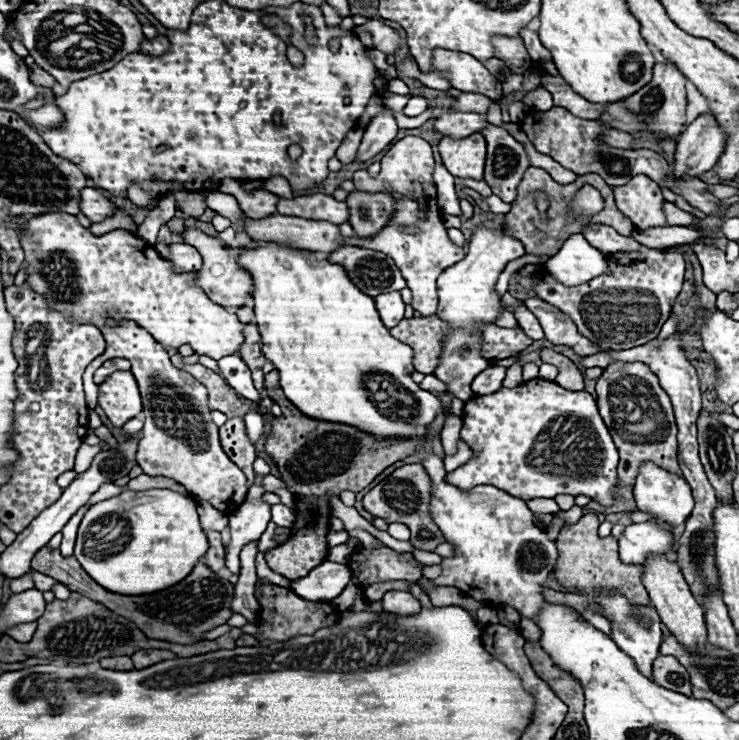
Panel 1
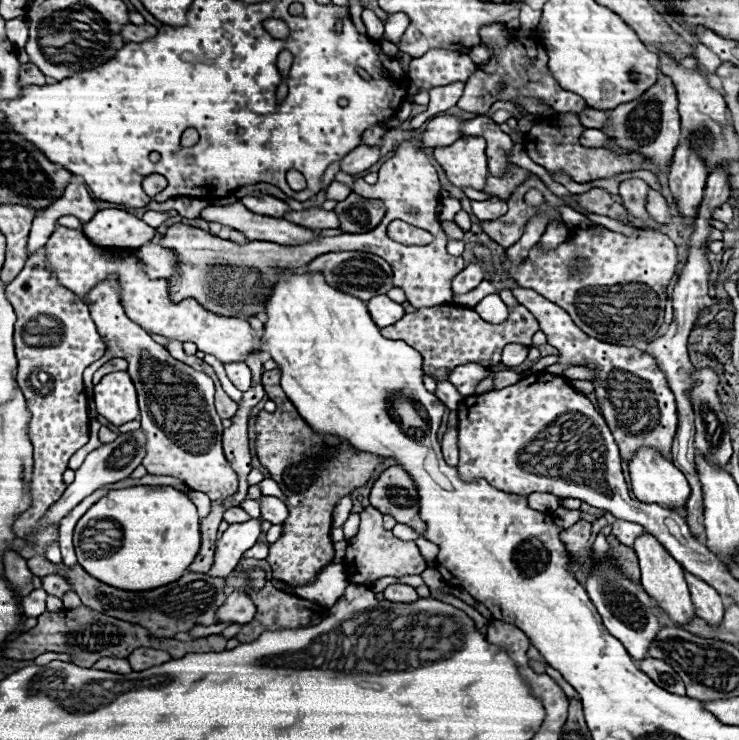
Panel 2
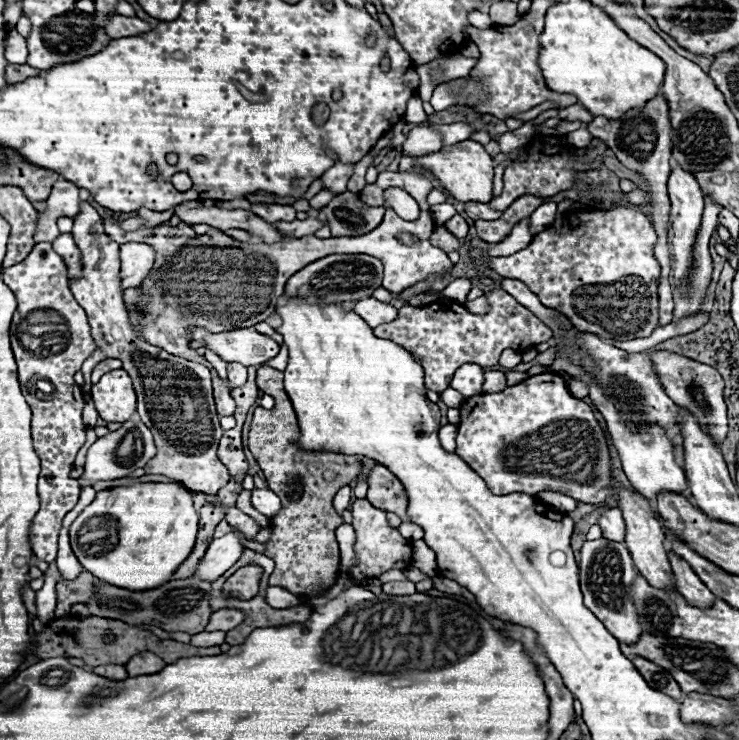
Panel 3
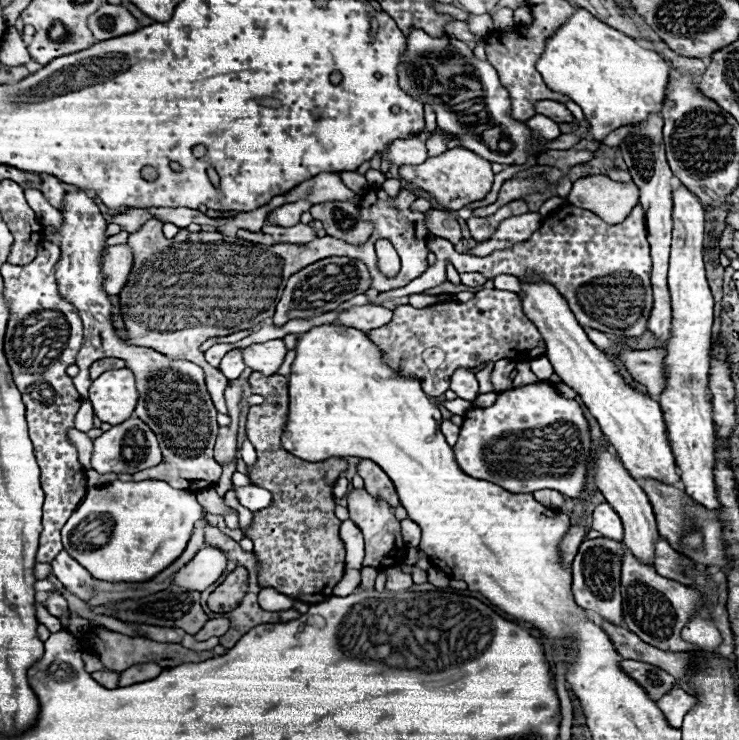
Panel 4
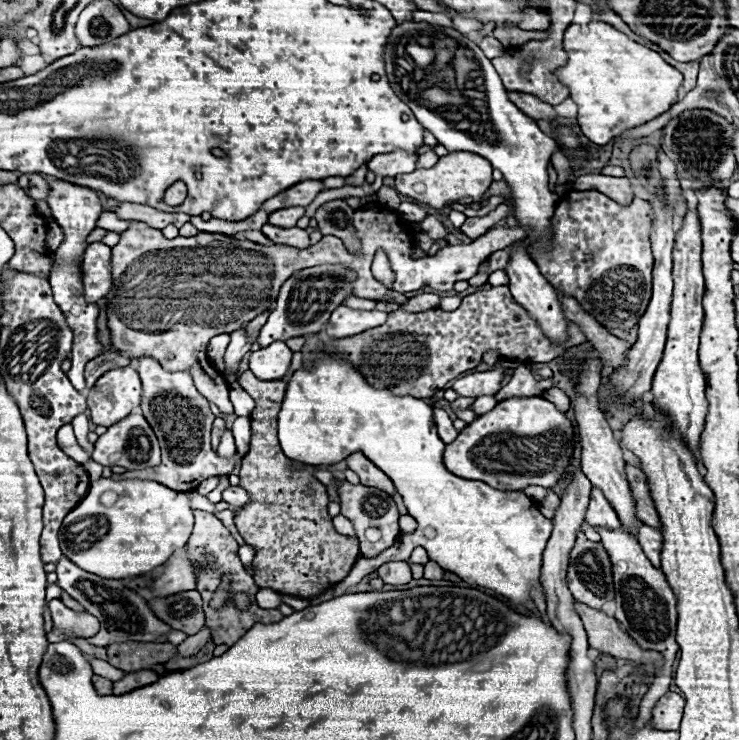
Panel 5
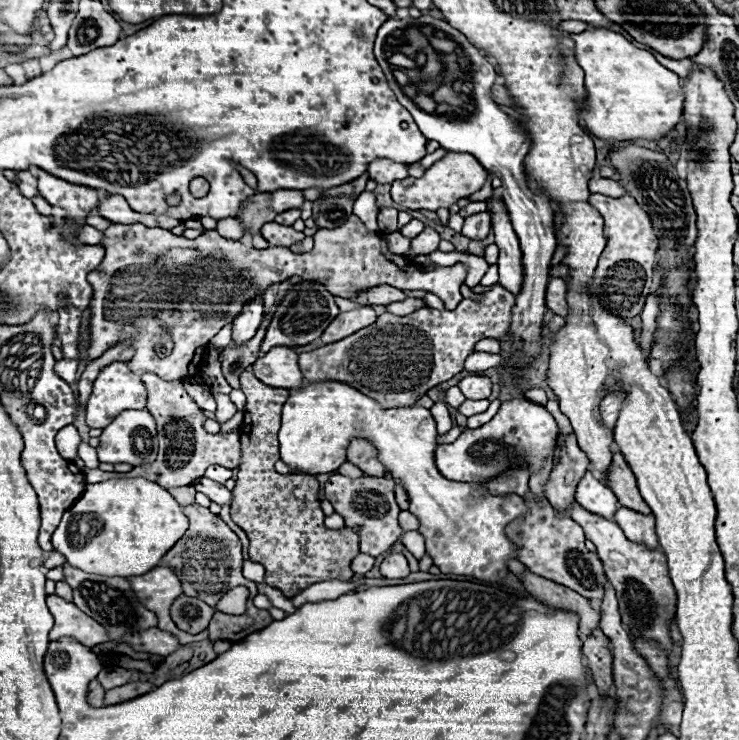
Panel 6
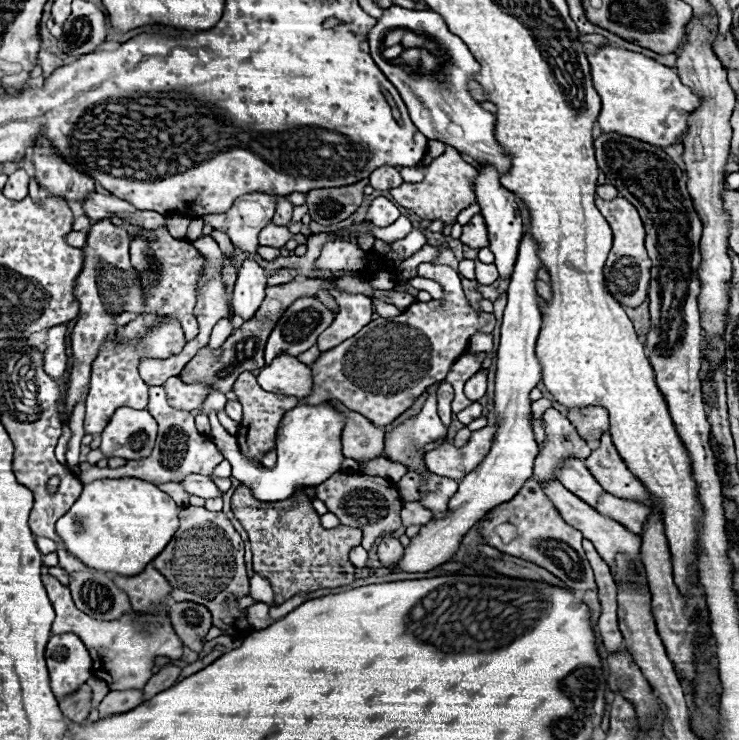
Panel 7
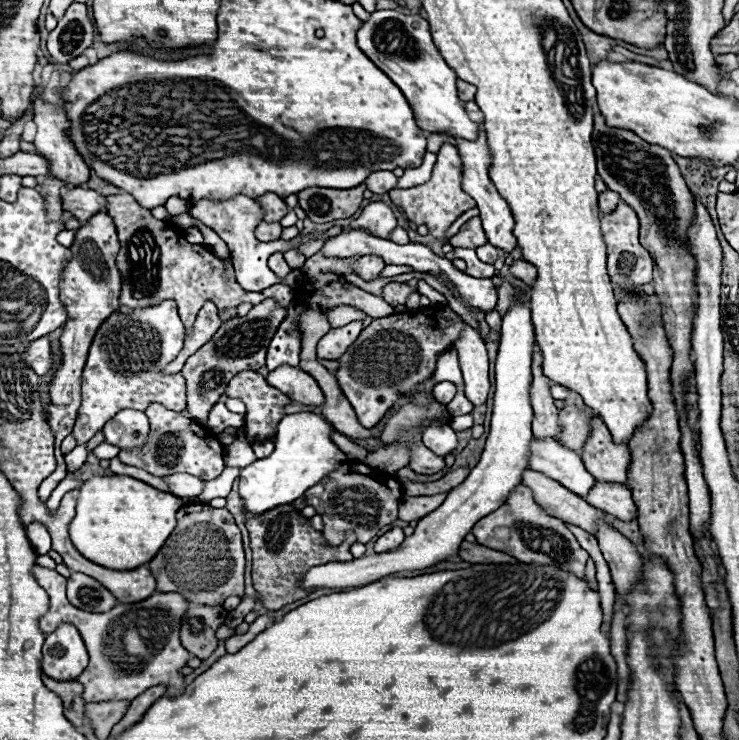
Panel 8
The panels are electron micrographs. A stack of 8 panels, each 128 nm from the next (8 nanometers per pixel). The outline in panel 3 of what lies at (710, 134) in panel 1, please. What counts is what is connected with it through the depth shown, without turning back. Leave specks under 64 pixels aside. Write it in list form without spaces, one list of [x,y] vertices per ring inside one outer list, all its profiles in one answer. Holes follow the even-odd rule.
[[[676,166],[668,178],[668,192],[670,192],[670,220],[672,220],[672,230],[674,230],[674,238],[672,238],[672,252],[674,252],[674,284],[678,284],[678,280],[684,278],[684,274],[690,270],[692,264],[692,246],[694,246],[694,238],[696,232],[700,228],[700,218],[702,218],[702,206],[704,206],[704,192],[700,190],[700,184],[696,182],[696,178],[692,174],[688,174],[688,170]]]

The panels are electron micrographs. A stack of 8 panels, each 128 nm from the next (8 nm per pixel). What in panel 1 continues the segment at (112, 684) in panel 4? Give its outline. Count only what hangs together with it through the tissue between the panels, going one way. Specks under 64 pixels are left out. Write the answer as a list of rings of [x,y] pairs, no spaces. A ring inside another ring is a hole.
[[[114,656],[114,658],[104,658],[100,660],[102,668],[108,668],[108,670],[132,670],[132,660],[128,656]]]

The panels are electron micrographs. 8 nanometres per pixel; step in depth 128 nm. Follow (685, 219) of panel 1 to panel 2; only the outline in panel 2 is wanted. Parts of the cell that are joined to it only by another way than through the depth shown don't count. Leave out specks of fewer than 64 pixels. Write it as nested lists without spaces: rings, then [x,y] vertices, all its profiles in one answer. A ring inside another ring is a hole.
[[[656,190],[648,192],[648,212],[660,224],[668,224],[672,220],[672,214],[670,214],[666,198],[660,192],[656,192]]]

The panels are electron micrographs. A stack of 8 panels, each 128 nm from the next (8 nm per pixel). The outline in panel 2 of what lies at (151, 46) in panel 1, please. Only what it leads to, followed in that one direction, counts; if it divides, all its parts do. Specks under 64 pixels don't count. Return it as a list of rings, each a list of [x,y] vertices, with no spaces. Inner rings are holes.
[[[126,24],[122,28],[122,36],[128,42],[146,42],[152,40],[158,34],[158,28],[152,24],[144,24],[144,26],[134,26],[134,24]]]

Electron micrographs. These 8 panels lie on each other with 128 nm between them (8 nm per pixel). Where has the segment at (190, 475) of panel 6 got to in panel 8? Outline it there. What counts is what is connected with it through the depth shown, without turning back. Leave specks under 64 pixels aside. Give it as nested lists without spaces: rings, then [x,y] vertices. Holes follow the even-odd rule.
[[[150,404],[146,408],[146,414],[150,418],[150,438],[146,446],[138,450],[120,450],[118,458],[128,464],[142,468],[154,476],[168,476],[168,474],[178,474],[178,472],[188,472],[196,478],[202,480],[214,480],[216,476],[222,474],[224,470],[224,450],[220,442],[200,424],[196,424],[192,418],[188,418],[182,412],[172,412],[160,404]]]

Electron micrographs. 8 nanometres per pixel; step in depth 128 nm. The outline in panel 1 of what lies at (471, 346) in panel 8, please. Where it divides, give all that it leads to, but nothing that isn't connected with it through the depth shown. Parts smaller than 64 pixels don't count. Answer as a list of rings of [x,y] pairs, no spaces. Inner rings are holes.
[[[474,226],[474,234],[470,236],[470,244],[468,244],[468,254],[460,262],[456,262],[448,270],[444,270],[438,278],[438,298],[440,298],[440,302],[438,302],[436,316],[442,318],[442,322],[448,324],[448,332],[442,340],[442,354],[438,358],[440,362],[436,366],[434,376],[440,378],[448,386],[448,392],[454,398],[460,398],[460,400],[474,398],[474,392],[470,390],[472,380],[476,378],[476,374],[480,374],[480,370],[486,370],[488,366],[492,366],[492,362],[488,362],[488,358],[482,356],[482,328],[480,326],[494,324],[496,318],[500,316],[502,296],[498,296],[498,292],[496,292],[498,276],[504,272],[504,268],[510,260],[516,260],[520,256],[524,256],[524,244],[518,238],[512,238],[506,228]]]

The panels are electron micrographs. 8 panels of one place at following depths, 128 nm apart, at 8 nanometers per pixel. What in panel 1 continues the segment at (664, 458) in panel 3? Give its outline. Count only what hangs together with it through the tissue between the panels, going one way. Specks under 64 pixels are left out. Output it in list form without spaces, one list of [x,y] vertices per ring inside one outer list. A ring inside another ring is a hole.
[[[650,462],[640,468],[640,474],[638,474],[636,484],[634,484],[634,498],[636,498],[636,504],[638,504],[640,510],[648,512],[650,516],[654,516],[662,522],[668,522],[674,528],[682,526],[688,520],[688,514],[692,514],[692,508],[694,508],[694,498],[690,494],[688,482],[684,478],[676,476],[676,474],[668,474],[666,470],[658,468]]]

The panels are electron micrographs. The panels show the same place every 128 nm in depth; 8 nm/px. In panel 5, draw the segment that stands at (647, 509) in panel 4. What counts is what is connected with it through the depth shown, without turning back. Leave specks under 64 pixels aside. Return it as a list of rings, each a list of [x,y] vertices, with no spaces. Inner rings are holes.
[[[586,354],[582,358],[582,366],[580,366],[580,390],[574,392],[574,420],[576,420],[576,427],[578,429],[579,442],[582,447],[581,452],[581,469],[588,480],[592,482],[592,486],[600,488],[604,492],[604,496],[608,498],[608,502],[614,506],[614,510],[618,512],[618,518],[622,522],[622,526],[628,530],[628,534],[634,534],[636,538],[636,532],[638,532],[638,526],[642,524],[640,518],[636,516],[636,502],[632,498],[632,490],[628,486],[628,480],[626,480],[626,474],[624,474],[624,468],[626,468],[626,462],[623,458],[623,449],[619,445],[619,441],[616,439],[613,431],[609,428],[609,424],[602,416],[598,408],[598,402],[596,402],[596,390],[600,386],[600,372],[604,368],[602,364],[602,358],[598,354]]]

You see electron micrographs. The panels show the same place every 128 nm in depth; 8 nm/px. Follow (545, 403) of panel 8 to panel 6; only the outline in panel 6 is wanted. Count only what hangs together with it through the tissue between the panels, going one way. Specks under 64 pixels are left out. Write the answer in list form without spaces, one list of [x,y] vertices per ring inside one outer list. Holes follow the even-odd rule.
[[[558,399],[549,400],[545,407],[556,418],[562,440],[564,440],[560,450],[560,462],[554,466],[550,480],[546,484],[546,498],[556,512],[568,512],[574,502],[576,486],[580,478],[584,476],[584,472],[588,470],[588,458],[578,448],[574,430],[568,418],[560,412]]]

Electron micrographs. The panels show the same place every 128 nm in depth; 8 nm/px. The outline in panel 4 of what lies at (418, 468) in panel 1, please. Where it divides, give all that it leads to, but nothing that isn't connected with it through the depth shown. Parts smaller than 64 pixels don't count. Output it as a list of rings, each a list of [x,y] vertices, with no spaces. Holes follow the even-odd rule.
[[[360,460],[358,474],[364,478],[364,488],[368,490],[368,494],[372,494],[374,498],[384,498],[392,508],[400,506],[394,484],[384,474],[384,470],[380,470],[380,466],[376,466],[372,460]]]

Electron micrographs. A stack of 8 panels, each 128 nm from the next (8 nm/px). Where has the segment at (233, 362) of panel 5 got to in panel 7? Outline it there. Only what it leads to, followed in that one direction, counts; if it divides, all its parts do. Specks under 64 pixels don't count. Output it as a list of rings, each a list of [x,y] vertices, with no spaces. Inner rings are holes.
[[[252,260],[242,264],[242,270],[238,274],[238,280],[234,284],[234,294],[232,294],[232,308],[234,314],[242,316],[244,322],[256,314],[264,300],[264,290],[266,290],[266,276],[268,272],[260,272],[260,266]]]

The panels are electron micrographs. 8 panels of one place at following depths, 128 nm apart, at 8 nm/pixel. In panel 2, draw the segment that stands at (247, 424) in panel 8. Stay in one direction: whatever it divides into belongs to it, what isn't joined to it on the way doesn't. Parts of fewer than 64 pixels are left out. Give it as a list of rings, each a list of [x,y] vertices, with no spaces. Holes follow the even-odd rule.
[[[278,368],[262,374],[262,386],[278,408],[276,412],[260,412],[256,418],[256,454],[272,480],[280,484],[290,510],[290,516],[282,524],[282,536],[278,542],[270,544],[266,562],[270,564],[274,578],[290,586],[304,586],[314,582],[318,572],[334,558],[334,542],[330,538],[334,506],[342,496],[364,486],[384,458],[360,452],[352,444],[344,442],[344,438],[332,434],[318,436],[282,392]]]

